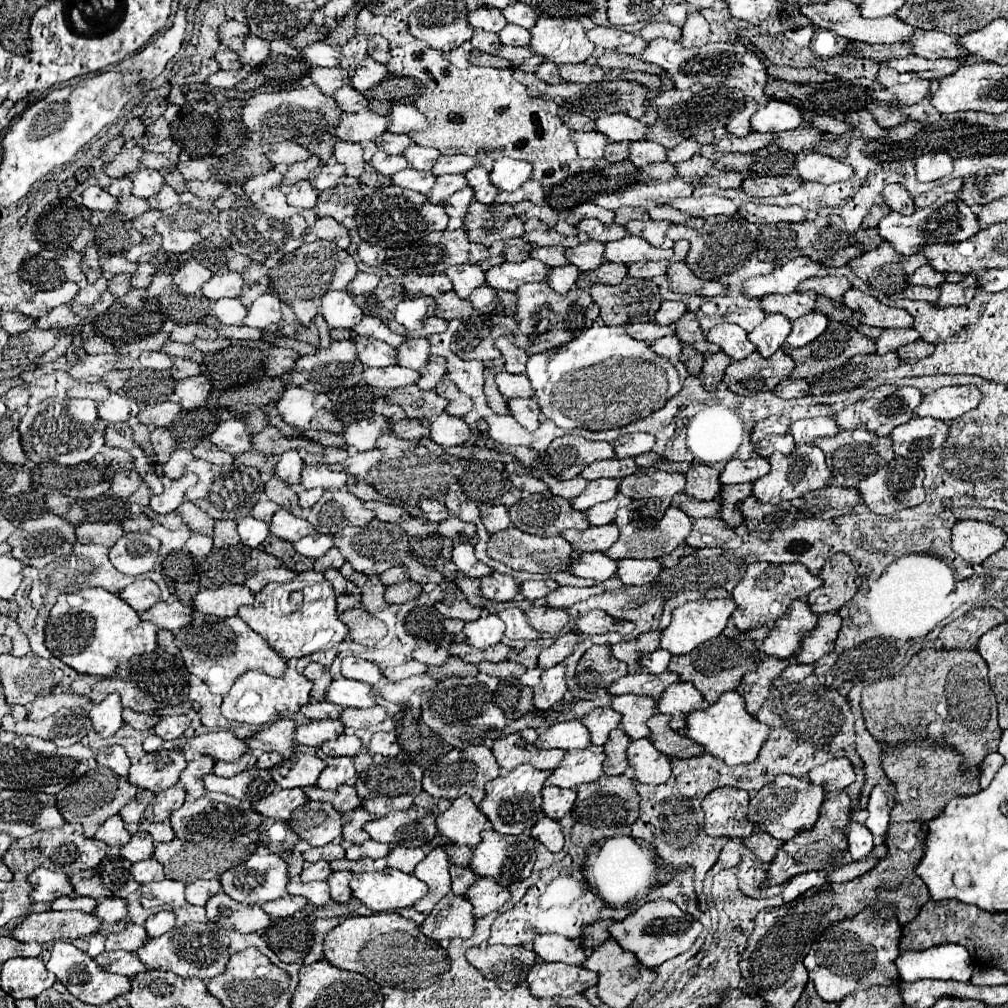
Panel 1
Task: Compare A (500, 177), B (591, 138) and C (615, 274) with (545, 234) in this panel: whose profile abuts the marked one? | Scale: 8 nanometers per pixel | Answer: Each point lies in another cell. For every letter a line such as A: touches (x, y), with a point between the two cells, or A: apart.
A: apart
B: apart
C: apart

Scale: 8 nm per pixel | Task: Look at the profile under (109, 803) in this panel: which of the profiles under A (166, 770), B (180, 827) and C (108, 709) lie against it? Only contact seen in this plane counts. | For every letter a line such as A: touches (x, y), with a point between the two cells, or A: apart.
A: touches (133, 783)
B: apart
C: apart

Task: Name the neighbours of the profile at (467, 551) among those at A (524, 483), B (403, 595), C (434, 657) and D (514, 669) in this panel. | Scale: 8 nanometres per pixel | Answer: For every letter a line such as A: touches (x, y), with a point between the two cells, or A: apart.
A: apart
B: apart
C: apart
D: apart

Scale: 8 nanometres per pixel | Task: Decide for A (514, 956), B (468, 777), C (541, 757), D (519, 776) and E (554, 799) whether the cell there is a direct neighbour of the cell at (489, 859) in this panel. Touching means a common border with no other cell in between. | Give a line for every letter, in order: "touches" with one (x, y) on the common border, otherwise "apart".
A: apart
B: apart
C: apart
D: touches (508, 834)
E: apart

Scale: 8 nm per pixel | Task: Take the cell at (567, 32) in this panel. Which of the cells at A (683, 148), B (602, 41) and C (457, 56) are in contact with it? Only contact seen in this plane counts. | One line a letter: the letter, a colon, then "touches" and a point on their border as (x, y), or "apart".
A: apart
B: touches (591, 41)
C: apart

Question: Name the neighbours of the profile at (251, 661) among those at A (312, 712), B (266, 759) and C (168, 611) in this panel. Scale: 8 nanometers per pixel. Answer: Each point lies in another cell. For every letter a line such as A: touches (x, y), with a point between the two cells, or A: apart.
A: apart
B: apart
C: touches (186, 624)

